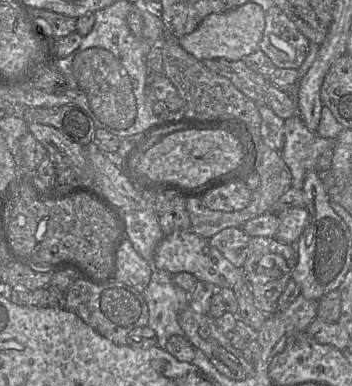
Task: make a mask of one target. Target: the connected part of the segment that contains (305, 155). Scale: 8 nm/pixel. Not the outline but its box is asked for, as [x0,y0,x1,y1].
[280,111,335,191]

